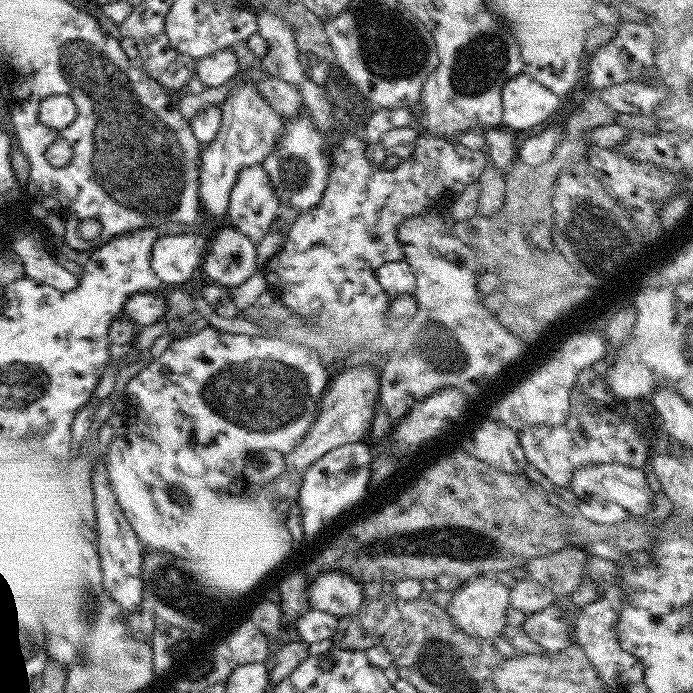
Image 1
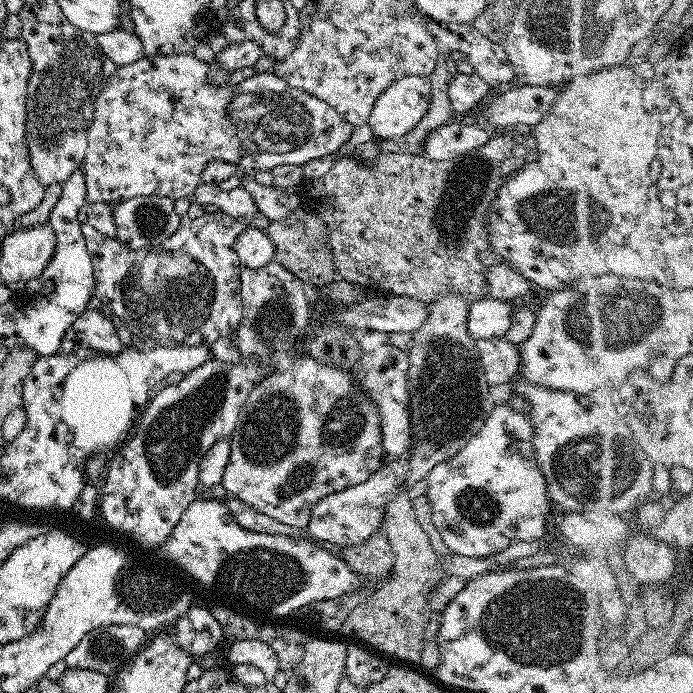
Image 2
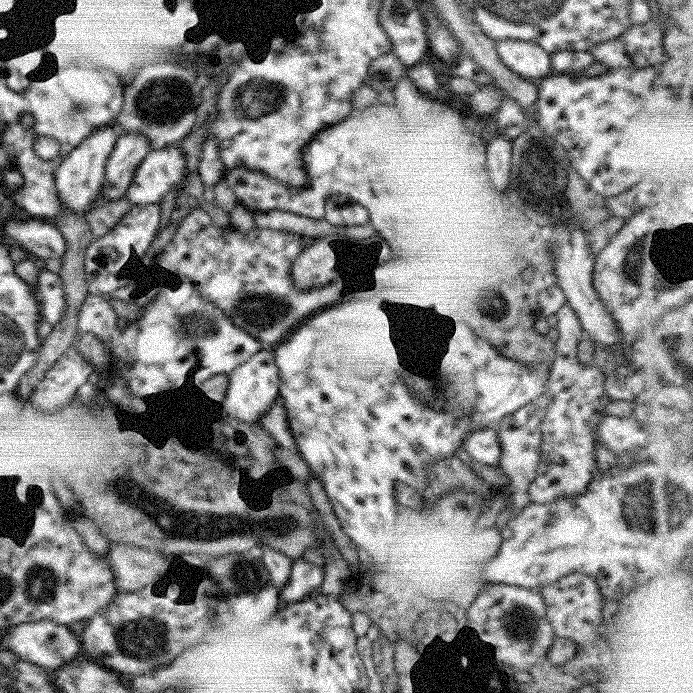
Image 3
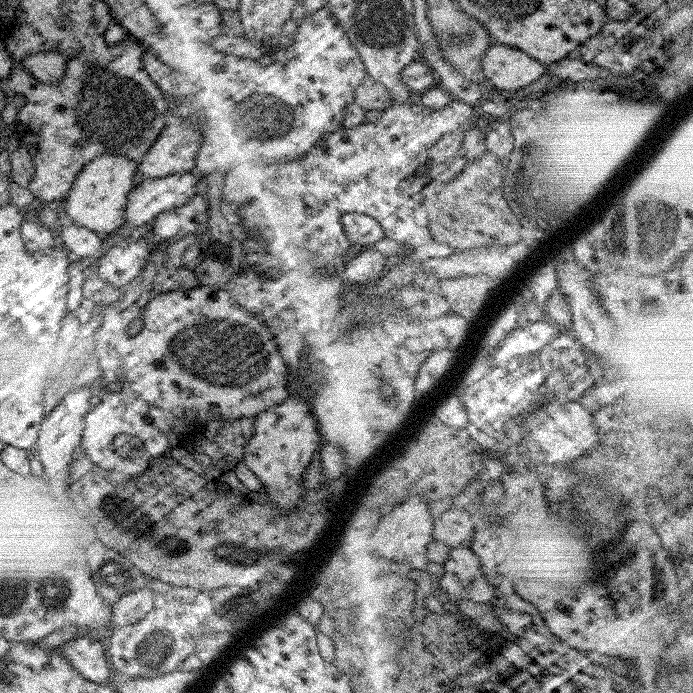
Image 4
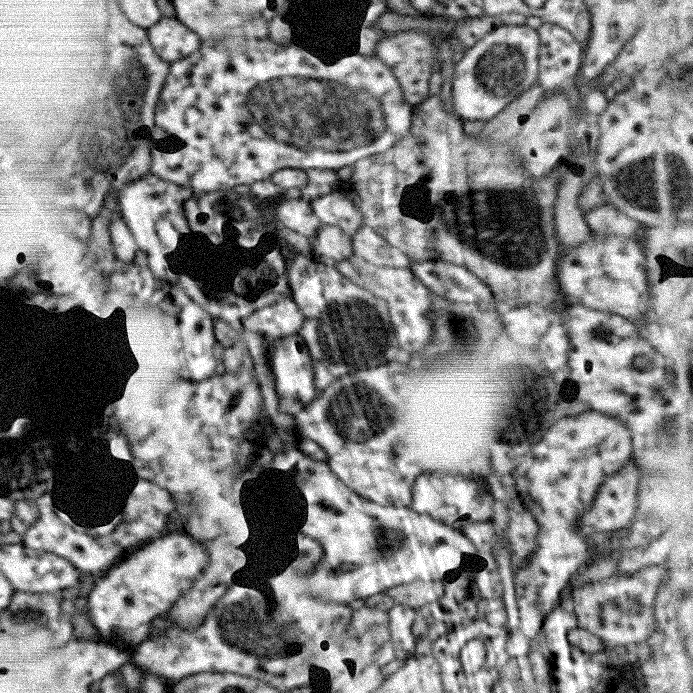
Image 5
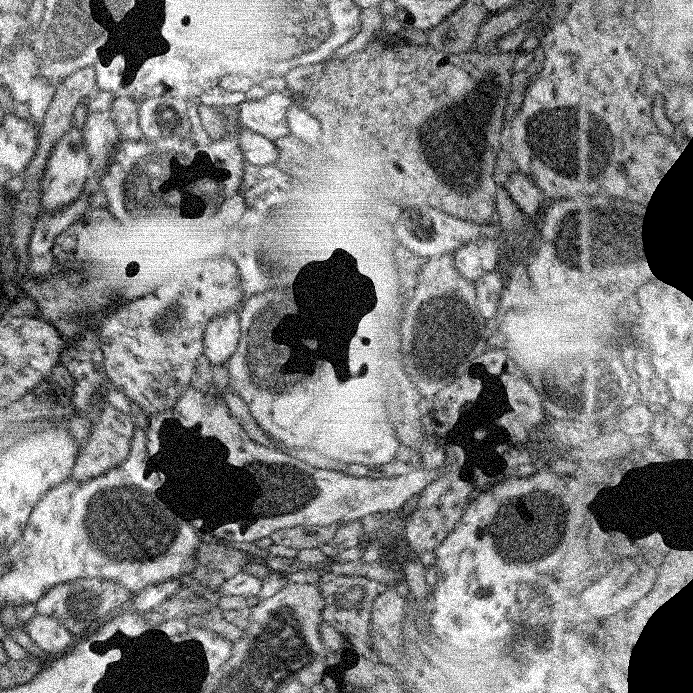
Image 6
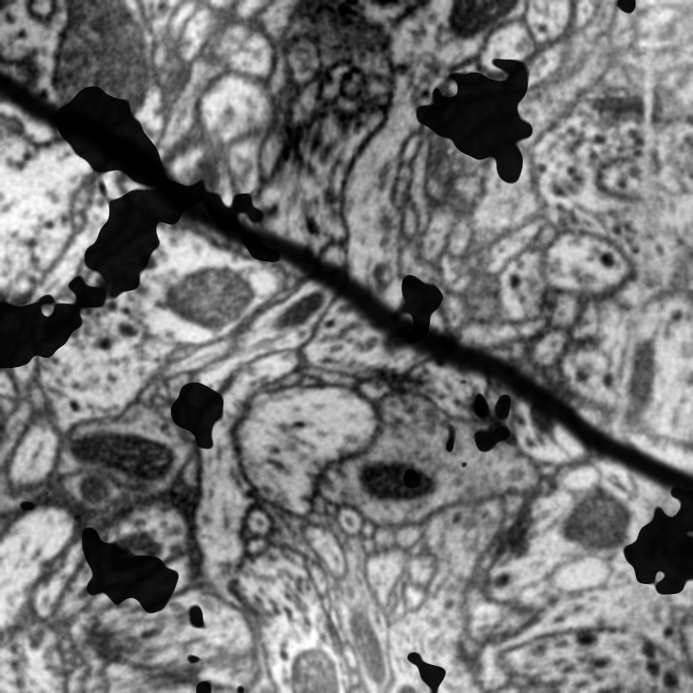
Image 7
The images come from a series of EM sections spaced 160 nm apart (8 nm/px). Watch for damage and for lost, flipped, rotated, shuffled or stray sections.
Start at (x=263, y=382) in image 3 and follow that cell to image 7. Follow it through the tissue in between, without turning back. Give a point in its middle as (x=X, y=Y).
(x=225, y=493)

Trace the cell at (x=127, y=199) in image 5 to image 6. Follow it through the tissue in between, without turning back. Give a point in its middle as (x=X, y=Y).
(x=100, y=135)

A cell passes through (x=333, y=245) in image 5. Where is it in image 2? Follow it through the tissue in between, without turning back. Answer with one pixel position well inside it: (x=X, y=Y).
(x=300, y=242)

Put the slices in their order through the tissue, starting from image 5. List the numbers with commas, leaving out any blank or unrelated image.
5, 6, 2, 7, 1, 4, 3

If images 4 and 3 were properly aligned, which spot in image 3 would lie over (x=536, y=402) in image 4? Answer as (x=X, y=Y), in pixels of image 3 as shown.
(x=561, y=425)

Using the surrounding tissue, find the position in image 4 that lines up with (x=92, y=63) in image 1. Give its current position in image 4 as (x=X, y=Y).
(x=66, y=13)

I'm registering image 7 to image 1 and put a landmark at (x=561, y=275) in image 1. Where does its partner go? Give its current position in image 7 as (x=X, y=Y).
(x=465, y=220)

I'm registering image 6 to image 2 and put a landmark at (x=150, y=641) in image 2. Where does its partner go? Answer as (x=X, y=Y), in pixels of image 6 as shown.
(x=127, y=584)

